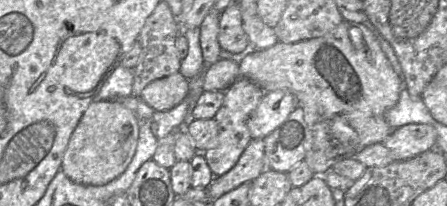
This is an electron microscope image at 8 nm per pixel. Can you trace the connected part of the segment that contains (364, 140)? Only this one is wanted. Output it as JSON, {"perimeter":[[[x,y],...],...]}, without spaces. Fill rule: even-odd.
{"perimeter":[[[347,20],[322,37],[292,44],[277,42],[265,50],[249,49],[242,56],[239,69],[240,77],[256,83],[265,92],[282,89],[297,98],[307,125],[304,160],[315,176],[323,176],[334,163],[354,158],[369,145],[383,143],[393,131],[385,113],[398,102],[404,88],[403,78],[393,70],[372,29]]]}

